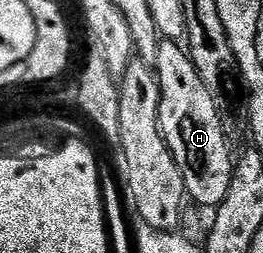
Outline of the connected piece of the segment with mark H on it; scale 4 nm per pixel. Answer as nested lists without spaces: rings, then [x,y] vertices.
[[[161,40],[154,72],[159,79],[159,119],[163,137],[182,171],[189,200],[214,209],[224,201],[232,182],[234,155],[226,139],[222,107],[206,87],[187,50],[177,40]]]

